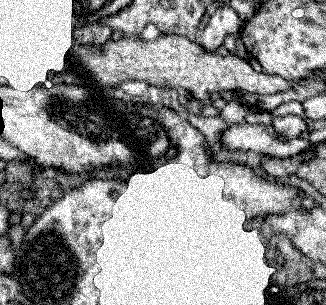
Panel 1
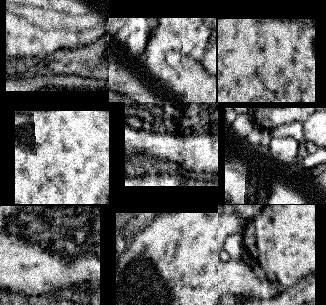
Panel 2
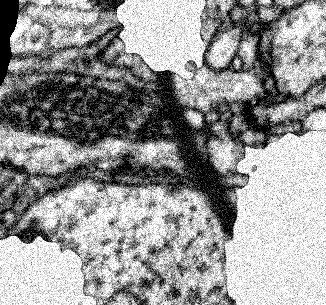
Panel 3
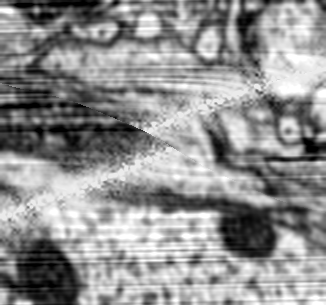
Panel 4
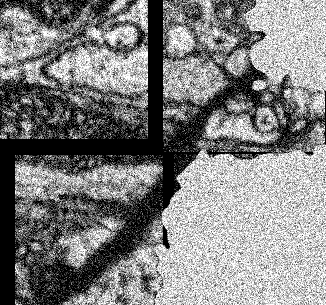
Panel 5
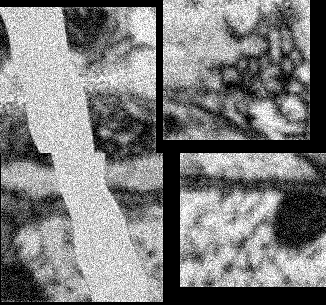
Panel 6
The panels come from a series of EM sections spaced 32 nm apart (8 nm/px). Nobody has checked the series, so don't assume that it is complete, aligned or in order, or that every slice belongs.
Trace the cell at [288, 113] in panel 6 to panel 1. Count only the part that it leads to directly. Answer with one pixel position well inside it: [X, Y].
[288, 126]

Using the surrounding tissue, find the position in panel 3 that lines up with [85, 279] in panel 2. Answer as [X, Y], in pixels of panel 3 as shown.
[107, 154]

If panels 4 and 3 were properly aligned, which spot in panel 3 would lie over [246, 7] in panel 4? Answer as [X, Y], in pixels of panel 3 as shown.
[263, 16]

